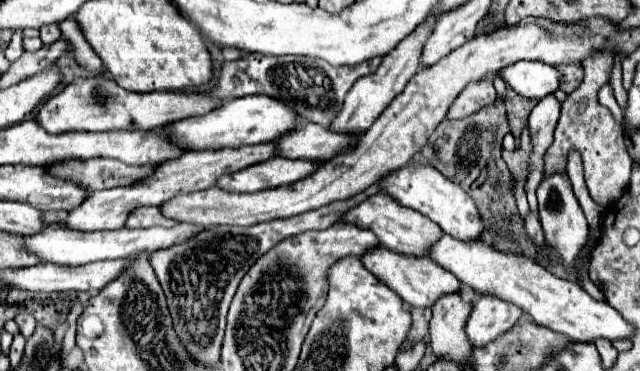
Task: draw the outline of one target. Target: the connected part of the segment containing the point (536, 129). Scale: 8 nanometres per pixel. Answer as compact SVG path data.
M549 94L537 102L537 106L531 110L531 116L529 116L533 156L531 156L531 174L525 184L525 192L527 192L527 200L533 212L537 212L535 190L543 178L543 154L553 142L553 130L557 126L559 112L561 112L561 102L555 98L555 94Z

